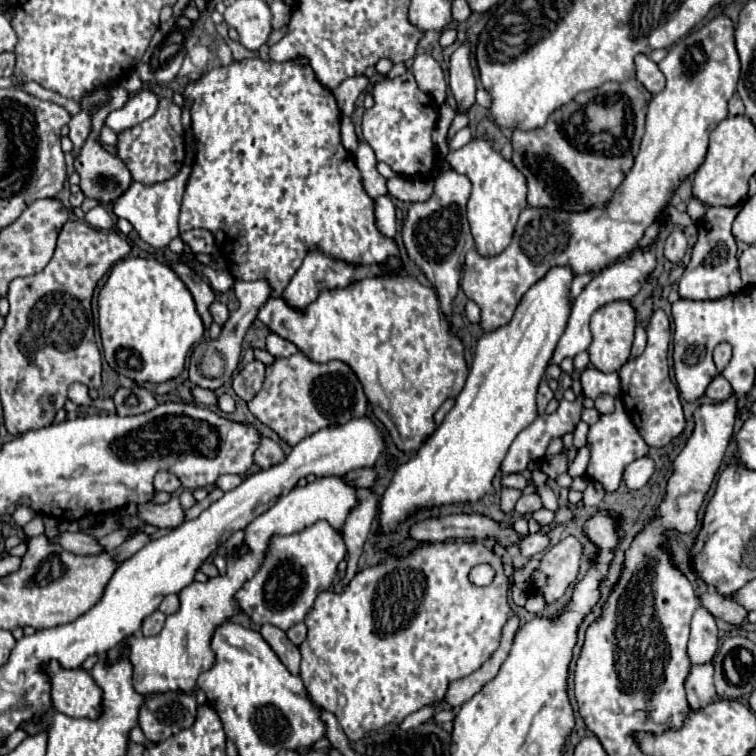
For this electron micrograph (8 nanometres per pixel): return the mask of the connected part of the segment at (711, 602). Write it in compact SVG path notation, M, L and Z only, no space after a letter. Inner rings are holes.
M714 590L706 592L700 598L700 602L704 608L708 608L708 612L712 612L712 616L716 616L732 626L740 626L748 616L746 608L740 608L740 604L736 604L732 598L724 598Z

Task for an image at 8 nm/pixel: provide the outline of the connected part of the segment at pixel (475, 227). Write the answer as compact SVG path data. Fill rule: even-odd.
M476 138L460 150L450 150L446 162L458 174L466 174L472 182L472 194L468 200L468 222L476 242L476 248L482 256L500 254L514 234L518 214L528 206L526 202L526 180L524 174L506 160L500 152L494 150L490 138Z

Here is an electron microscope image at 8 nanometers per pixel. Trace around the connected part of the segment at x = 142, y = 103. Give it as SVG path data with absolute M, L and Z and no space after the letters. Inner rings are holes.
M142 88L134 98L130 98L124 104L124 108L110 112L106 118L106 124L118 134L126 128L132 128L132 126L148 120L156 112L158 102L160 102L160 98L154 90Z

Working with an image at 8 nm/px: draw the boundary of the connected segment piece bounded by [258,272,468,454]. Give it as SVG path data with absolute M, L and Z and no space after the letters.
M408 272L382 274L368 280L356 280L348 288L332 288L308 304L308 308L292 308L282 296L270 298L258 312L260 322L274 334L290 340L304 356L314 362L340 360L348 364L358 376L364 394L374 410L374 416L386 426L398 452L418 452L420 444L436 432L434 414L446 398L456 398L464 388L468 368L464 362L464 346L452 334L448 322L440 312L440 300L430 286L422 286Z

